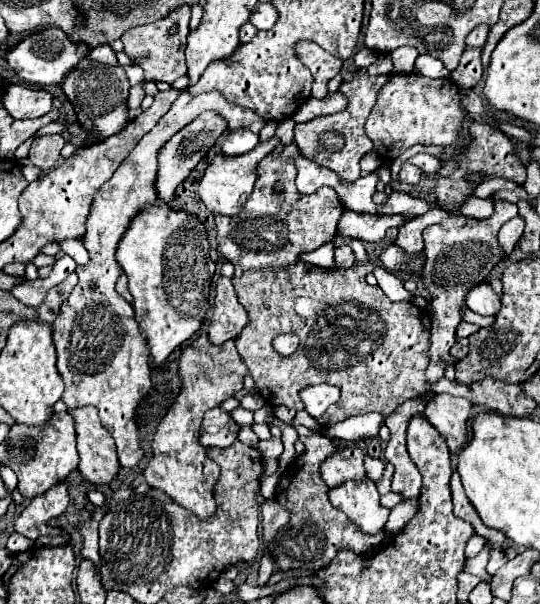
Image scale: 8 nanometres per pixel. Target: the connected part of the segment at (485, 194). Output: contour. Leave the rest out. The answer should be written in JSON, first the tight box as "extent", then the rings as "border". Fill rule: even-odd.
{"extent":[474,177,519,199],"border":[[[495,177],[479,184],[474,191],[474,196],[485,199],[489,198],[492,194],[494,194],[498,190],[501,189],[513,190],[516,189],[516,187],[519,187],[519,185],[517,185],[515,182],[506,180],[504,178]]]}

